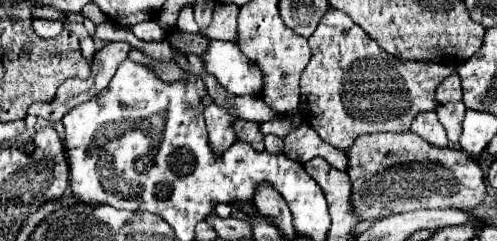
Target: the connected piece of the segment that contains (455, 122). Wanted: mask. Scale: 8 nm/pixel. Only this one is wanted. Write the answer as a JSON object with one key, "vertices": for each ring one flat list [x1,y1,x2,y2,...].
{"vertices":[[459,101,459,103,445,103,445,105,437,107,439,123,445,127,447,139,449,139,451,145,457,143,457,137,461,135,463,115,465,115,465,105,463,105,461,101]]}

